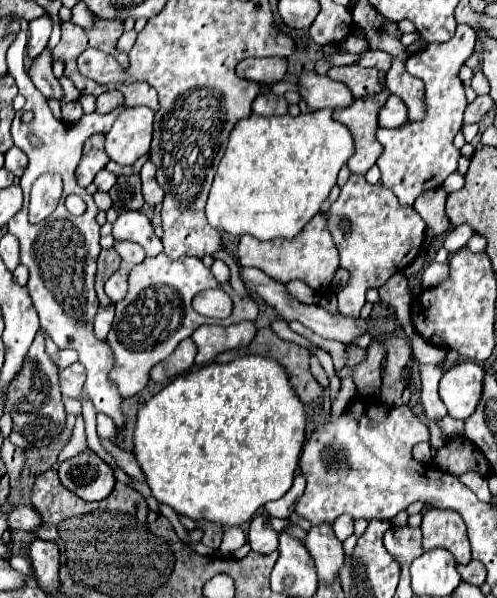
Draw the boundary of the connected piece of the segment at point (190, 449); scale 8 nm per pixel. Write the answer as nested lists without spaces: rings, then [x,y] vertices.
[[[238,356],[228,364],[208,364],[198,372],[182,374],[176,380],[172,380],[166,388],[162,388],[158,394],[154,394],[138,412],[138,422],[136,422],[136,430],[134,430],[134,454],[136,454],[140,468],[146,474],[148,486],[158,502],[172,506],[178,514],[186,514],[192,520],[206,518],[212,522],[220,522],[224,526],[240,526],[240,524],[248,522],[252,518],[252,514],[256,514],[256,510],[262,508],[266,502],[276,500],[288,492],[288,488],[292,486],[294,470],[298,468],[304,440],[306,440],[306,412],[304,412],[304,404],[300,402],[300,398],[296,394],[296,388],[290,382],[286,368],[274,358]]]

